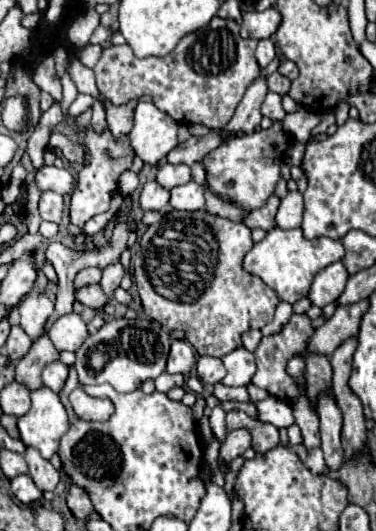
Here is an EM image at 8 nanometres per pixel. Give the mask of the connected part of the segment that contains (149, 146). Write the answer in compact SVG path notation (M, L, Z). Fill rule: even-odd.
M140 102L134 112L130 146L146 164L156 166L178 144L178 122L160 112L152 102Z

